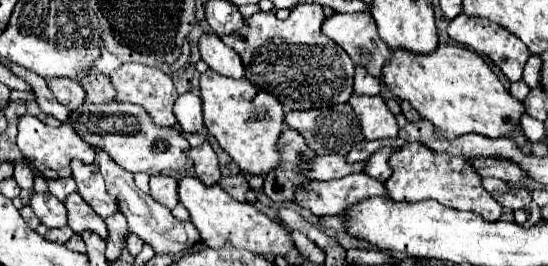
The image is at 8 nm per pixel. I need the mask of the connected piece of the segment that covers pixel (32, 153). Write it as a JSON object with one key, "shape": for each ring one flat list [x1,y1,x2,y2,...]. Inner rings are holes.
{"shape":[[22,116,20,118,16,142,18,142,18,148,22,150,22,154,30,160,34,174,42,176,42,178,68,178,72,174,70,162,74,158,82,160,84,164,92,164,96,158,94,148,86,146,86,142,82,142,82,138,78,138,76,130,70,124,62,124,58,128,52,128,34,116]]}

